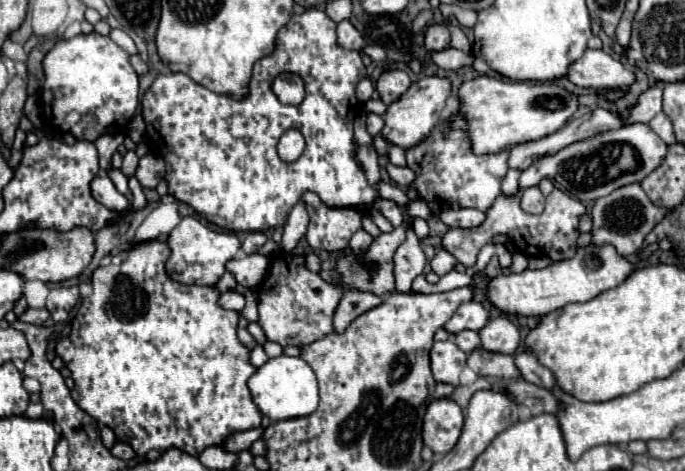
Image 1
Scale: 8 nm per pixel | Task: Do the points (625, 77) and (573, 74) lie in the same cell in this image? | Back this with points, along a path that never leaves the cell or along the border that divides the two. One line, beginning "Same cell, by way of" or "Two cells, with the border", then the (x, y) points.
Same cell, by way of (578, 79)

